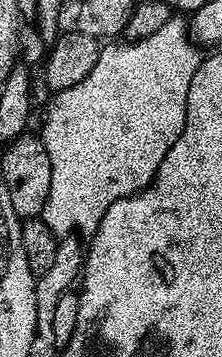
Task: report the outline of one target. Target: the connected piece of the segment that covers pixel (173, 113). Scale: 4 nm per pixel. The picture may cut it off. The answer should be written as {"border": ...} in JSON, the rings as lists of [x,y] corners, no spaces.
{"border":[[[175,18],[169,19],[152,36],[136,39],[134,42],[128,42],[129,44],[104,43],[99,49],[99,57],[97,63],[93,65],[93,70],[89,70],[89,74],[85,74],[85,78],[81,78],[81,82],[77,82],[77,86],[73,86],[69,90],[61,90],[50,97],[52,99],[51,105],[48,106],[47,117],[43,120],[41,139],[49,154],[49,166],[53,170],[53,178],[49,182],[49,198],[43,207],[41,219],[57,238],[72,234],[90,238],[97,230],[105,210],[109,210],[109,206],[113,206],[113,202],[117,202],[126,196],[134,196],[136,192],[141,192],[150,185],[155,172],[165,158],[165,154],[169,154],[169,146],[173,146],[173,142],[177,142],[181,130],[186,126],[189,82],[193,82],[193,74],[199,69],[201,53],[189,35],[188,25],[186,23],[178,24],[177,20]]]}

